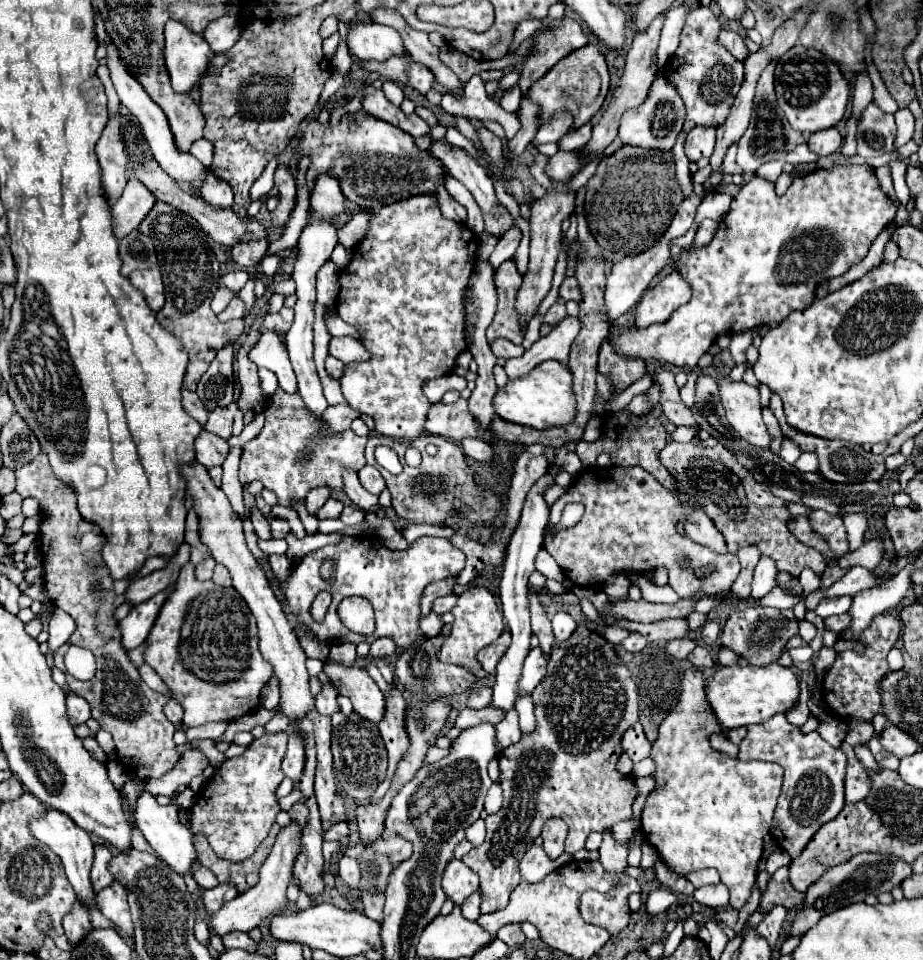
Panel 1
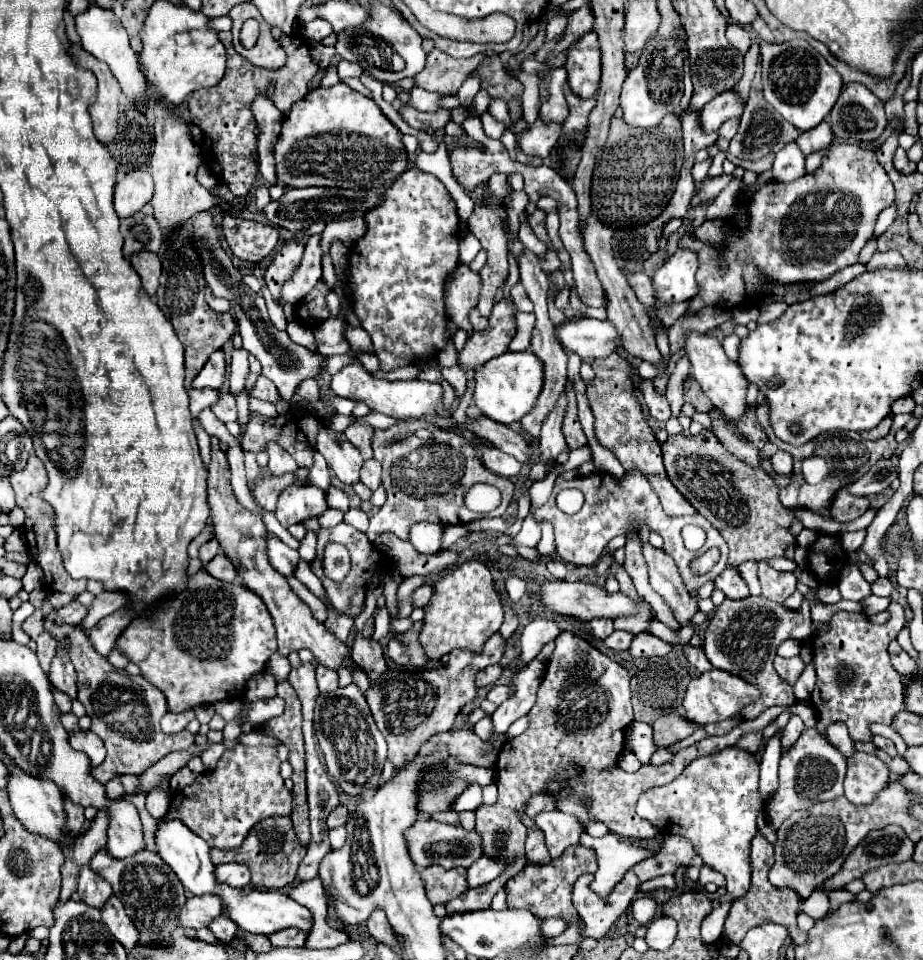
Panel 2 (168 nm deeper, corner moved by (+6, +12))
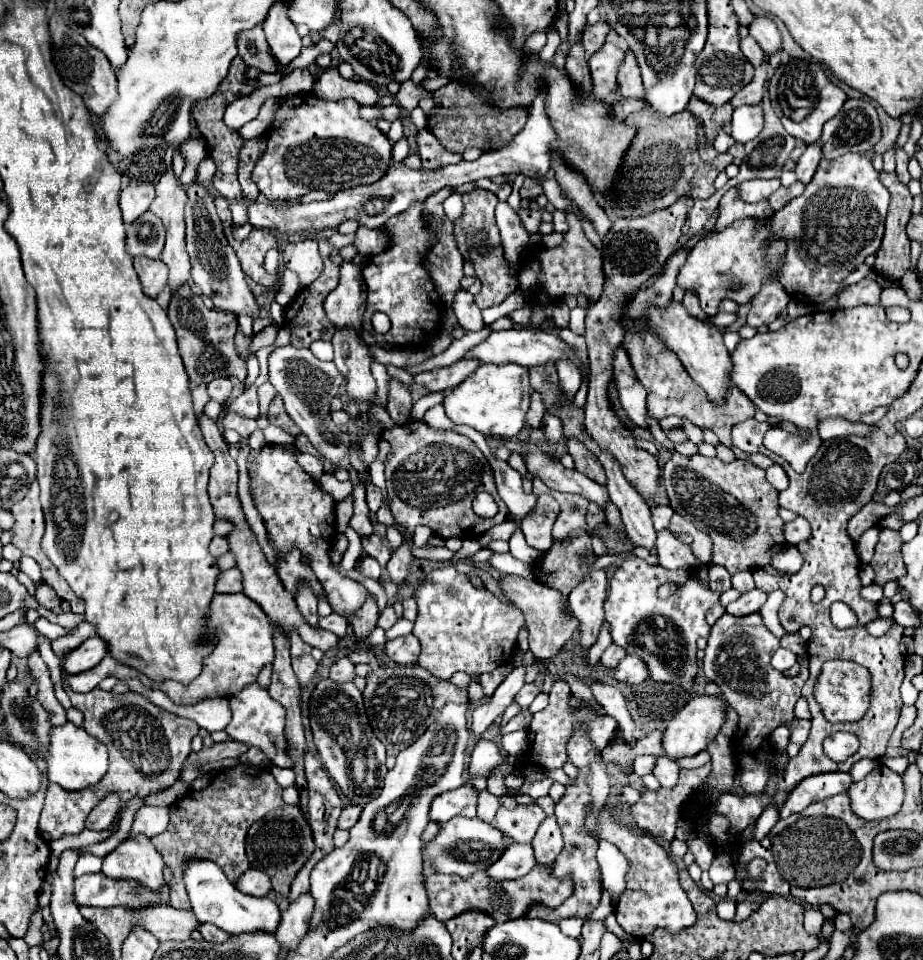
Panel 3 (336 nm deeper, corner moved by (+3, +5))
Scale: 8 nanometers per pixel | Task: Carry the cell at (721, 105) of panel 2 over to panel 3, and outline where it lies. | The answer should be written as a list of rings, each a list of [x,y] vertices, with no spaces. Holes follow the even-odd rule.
[[[763,63],[761,67],[755,69],[755,77],[749,85],[745,85],[739,93],[735,93],[735,97],[729,101],[729,105],[733,109],[741,107],[741,105],[759,105],[761,103],[761,97],[763,97],[763,85],[765,85],[765,79],[767,79],[767,65]]]

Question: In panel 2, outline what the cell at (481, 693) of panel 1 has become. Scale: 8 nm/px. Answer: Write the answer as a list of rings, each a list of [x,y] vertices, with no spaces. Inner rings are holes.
[[[494,664],[494,666],[488,666],[486,670],[478,672],[476,674],[476,686],[478,688],[484,688],[484,686],[492,686],[502,674],[502,666],[500,664]]]

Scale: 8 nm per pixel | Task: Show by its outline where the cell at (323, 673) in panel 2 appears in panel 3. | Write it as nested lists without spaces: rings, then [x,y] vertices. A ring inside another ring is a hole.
[[[347,657],[339,659],[337,663],[331,665],[329,679],[333,679],[335,683],[347,683],[347,681],[353,681],[353,679],[355,679],[355,665],[353,665]]]

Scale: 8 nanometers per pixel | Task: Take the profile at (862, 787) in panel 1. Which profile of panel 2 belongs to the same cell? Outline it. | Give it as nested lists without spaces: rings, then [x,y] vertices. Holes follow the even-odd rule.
[[[856,752],[848,760],[848,772],[844,780],[844,796],[854,806],[866,806],[874,802],[882,788],[888,786],[888,766],[872,754]]]

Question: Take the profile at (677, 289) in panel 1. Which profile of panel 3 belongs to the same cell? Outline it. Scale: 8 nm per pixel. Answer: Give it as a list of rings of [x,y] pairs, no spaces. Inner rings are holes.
[[[741,219],[723,229],[721,233],[713,233],[701,239],[689,253],[685,265],[679,269],[677,285],[685,291],[693,289],[699,297],[701,309],[707,315],[717,313],[717,305],[721,299],[733,299],[737,303],[749,303],[751,297],[759,291],[765,277],[775,277],[775,265],[785,253],[785,241],[773,237],[769,231],[769,221],[755,229],[751,219]],[[769,241],[769,251],[765,251],[765,243]],[[771,265],[771,267],[769,267]]]

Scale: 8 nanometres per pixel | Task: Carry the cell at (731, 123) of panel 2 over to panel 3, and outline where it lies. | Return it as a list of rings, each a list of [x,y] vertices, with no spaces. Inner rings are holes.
[[[759,105],[735,109],[731,121],[731,137],[737,143],[751,141],[751,137],[757,137],[757,133],[761,133],[761,125],[763,125],[763,113]]]

